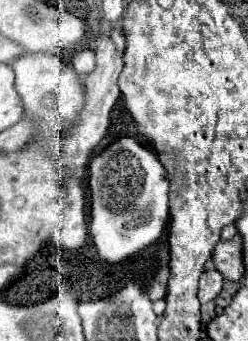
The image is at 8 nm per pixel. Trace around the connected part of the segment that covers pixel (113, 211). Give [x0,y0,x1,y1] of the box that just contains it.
[89,137,169,263]

